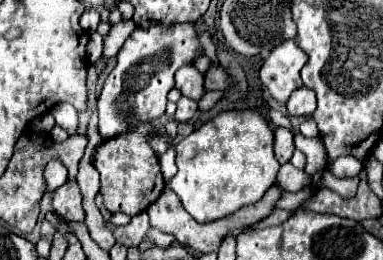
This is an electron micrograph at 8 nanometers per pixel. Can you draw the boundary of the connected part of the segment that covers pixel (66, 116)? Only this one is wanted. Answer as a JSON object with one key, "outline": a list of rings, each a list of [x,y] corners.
{"outline":[[[58,104],[58,106],[54,106],[52,114],[56,118],[56,124],[62,126],[68,134],[72,134],[72,132],[78,130],[78,112],[74,110],[74,106],[70,106],[70,104]]]}

